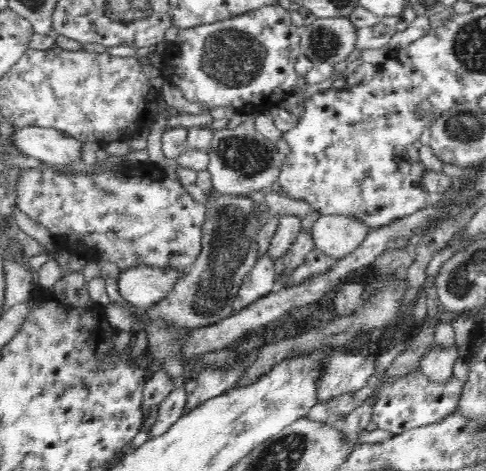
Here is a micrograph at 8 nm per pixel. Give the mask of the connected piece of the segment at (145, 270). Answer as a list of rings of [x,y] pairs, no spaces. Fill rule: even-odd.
[[[139,265],[122,270],[118,278],[118,289],[128,302],[149,307],[168,296],[174,286],[186,278],[190,267],[154,267]]]

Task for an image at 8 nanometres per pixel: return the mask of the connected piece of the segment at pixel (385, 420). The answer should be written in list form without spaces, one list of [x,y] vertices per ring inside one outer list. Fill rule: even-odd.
[[[410,369],[403,375],[386,379],[373,390],[371,421],[377,428],[395,435],[442,422],[457,410],[462,385],[462,380],[458,380],[454,375],[450,375],[445,381],[432,381],[420,369]]]

